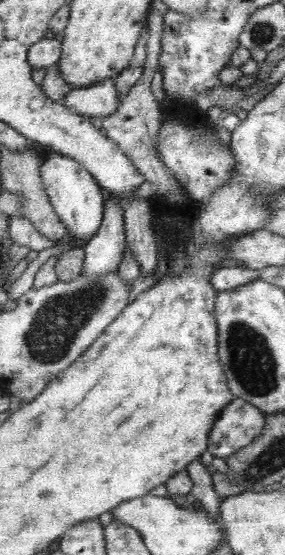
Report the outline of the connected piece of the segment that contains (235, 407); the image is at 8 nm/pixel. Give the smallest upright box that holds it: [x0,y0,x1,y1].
[207,397,266,458]

